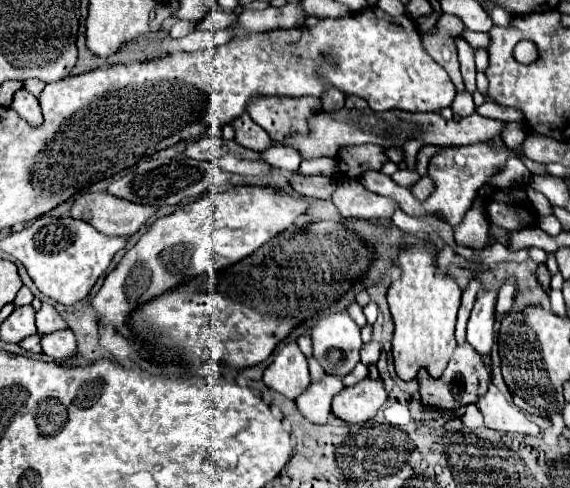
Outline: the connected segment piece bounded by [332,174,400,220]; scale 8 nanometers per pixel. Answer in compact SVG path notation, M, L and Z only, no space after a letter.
M334 176L336 190L334 190L334 204L340 210L342 218L386 218L390 220L400 204L394 198L378 196L366 190L358 180L346 176Z

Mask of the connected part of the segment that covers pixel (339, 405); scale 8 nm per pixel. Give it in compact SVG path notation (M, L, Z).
M366 376L356 386L348 386L332 400L332 412L334 416L342 418L350 424L360 424L376 416L378 408L386 402L388 392L382 384L382 380L372 380Z

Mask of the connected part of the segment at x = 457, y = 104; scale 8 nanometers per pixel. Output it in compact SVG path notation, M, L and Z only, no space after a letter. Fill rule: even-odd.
M464 90L458 92L452 102L451 108L454 113L465 117L475 112L475 104L473 102L472 94Z

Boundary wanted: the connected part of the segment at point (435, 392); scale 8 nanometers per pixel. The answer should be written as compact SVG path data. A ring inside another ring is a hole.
M466 342L466 344L458 344L444 374L438 380L434 380L422 368L422 372L418 372L418 382L420 382L422 402L438 406L438 408L460 408L460 406L478 402L478 398L482 398L486 394L486 390L490 386L490 370L486 368L482 356L478 356L478 352L474 352L474 348L470 348L470 344Z

